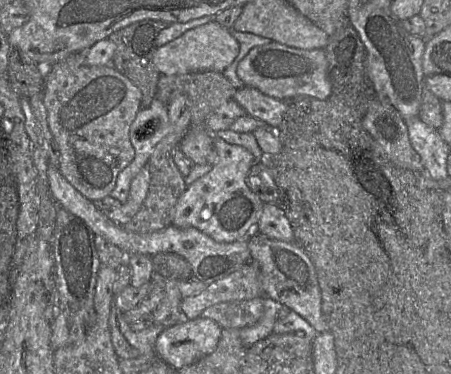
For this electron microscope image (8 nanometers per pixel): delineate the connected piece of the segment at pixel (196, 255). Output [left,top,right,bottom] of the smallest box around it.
[47,166,251,285]

